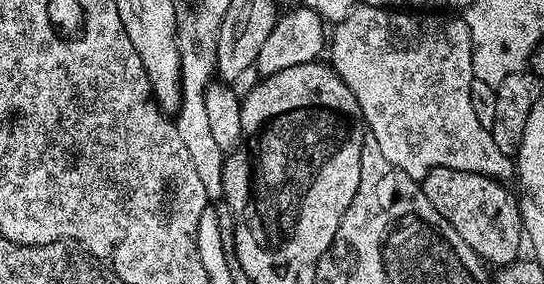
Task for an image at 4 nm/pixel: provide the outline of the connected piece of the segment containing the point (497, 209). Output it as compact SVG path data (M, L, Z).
M436 167L426 172L420 184L428 203L432 203L432 207L456 227L456 235L460 235L460 239L464 239L464 243L468 243L487 266L501 267L519 260L522 245L524 249L522 210L519 198L515 194L513 197L503 182L472 171Z

